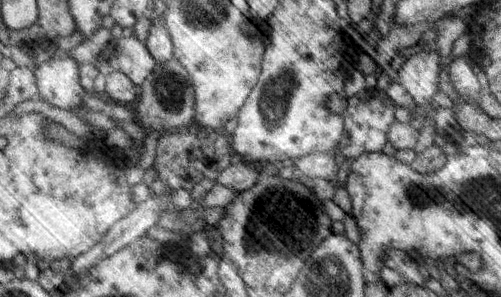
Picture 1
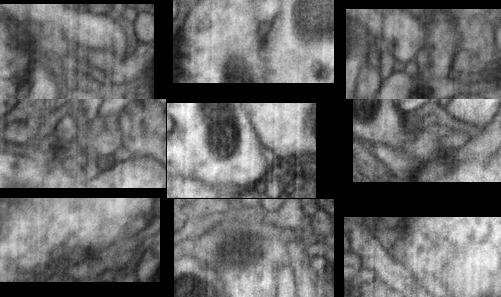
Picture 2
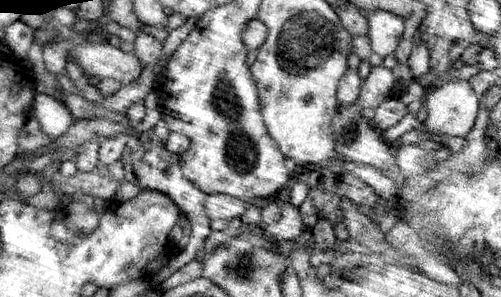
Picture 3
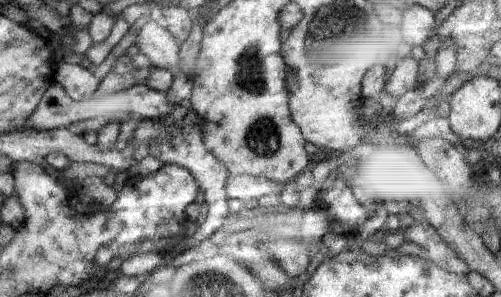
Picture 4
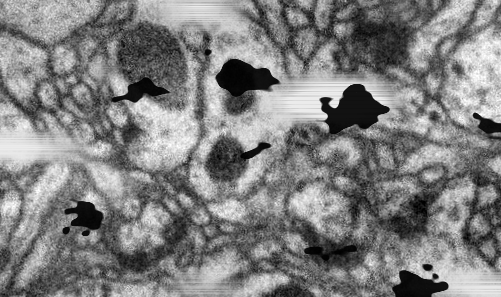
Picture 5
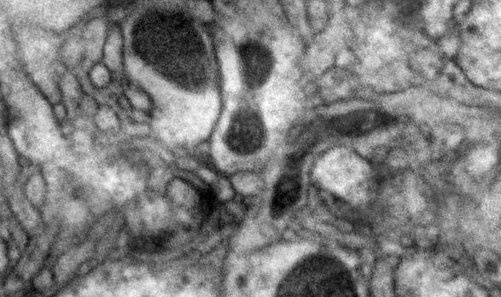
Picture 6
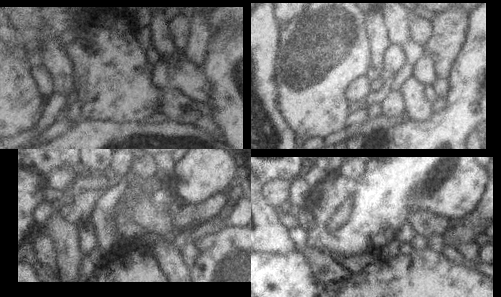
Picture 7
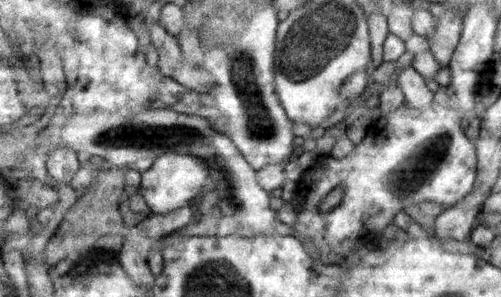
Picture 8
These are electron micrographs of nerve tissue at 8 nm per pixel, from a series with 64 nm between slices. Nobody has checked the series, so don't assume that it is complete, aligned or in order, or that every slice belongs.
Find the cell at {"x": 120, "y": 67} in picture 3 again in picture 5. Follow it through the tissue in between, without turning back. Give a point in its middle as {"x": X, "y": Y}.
{"x": 321, "y": 68}

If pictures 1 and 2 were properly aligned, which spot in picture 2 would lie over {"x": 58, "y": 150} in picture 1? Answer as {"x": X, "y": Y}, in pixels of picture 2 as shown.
{"x": 474, "y": 162}

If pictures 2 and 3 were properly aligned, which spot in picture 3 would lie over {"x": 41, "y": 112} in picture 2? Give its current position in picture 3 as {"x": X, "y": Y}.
{"x": 41, "y": 160}

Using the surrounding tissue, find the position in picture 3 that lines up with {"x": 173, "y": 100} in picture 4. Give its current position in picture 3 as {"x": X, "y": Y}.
{"x": 149, "y": 125}

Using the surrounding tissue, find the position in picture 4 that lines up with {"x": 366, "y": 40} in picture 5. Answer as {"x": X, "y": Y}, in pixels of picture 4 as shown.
{"x": 120, "y": 24}

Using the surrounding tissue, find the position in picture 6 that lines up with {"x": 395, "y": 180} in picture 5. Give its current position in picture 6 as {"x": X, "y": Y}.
{"x": 417, "y": 144}

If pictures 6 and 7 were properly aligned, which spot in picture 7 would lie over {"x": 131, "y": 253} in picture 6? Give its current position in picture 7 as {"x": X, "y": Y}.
{"x": 398, "y": 242}

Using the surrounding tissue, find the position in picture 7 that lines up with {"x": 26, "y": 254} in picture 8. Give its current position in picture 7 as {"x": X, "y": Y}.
{"x": 59, "y": 243}

